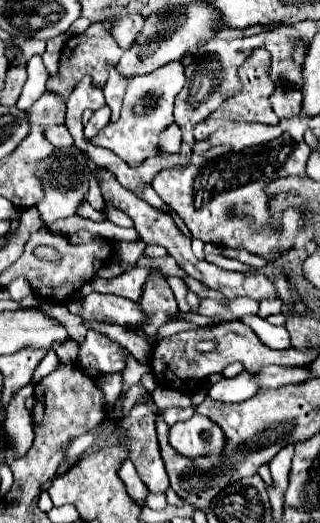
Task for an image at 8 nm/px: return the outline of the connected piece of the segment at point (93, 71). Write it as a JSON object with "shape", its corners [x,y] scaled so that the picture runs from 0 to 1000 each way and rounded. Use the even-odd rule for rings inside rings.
{"shape":[[[303,42],[284,46],[259,65],[225,69],[200,88],[191,99],[191,115],[184,115],[184,149],[153,149],[147,157],[147,172],[191,180],[203,191],[222,180],[222,172],[234,168],[234,161],[278,141],[291,149],[291,161],[303,161],[309,168],[322,164],[322,157],[334,153],[334,122],[366,122],[384,96],[366,88],[366,80],[353,80],[347,73],[347,50],[334,42]]]}

